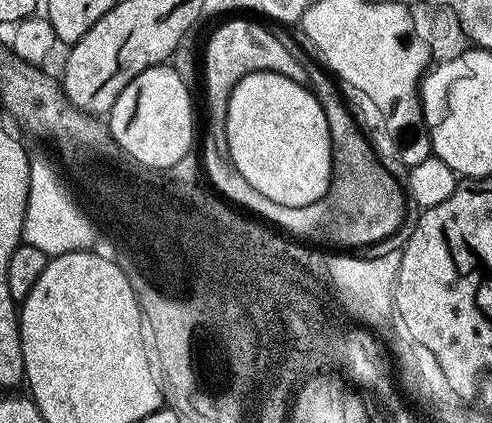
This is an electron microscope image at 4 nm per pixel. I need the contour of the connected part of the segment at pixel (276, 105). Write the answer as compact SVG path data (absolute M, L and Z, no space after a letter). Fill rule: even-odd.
M254 72L238 81L229 97L229 111L225 121L228 138L227 158L263 196L282 207L305 207L318 201L328 191L332 181L332 141L326 115L315 94L305 84L274 72Z

